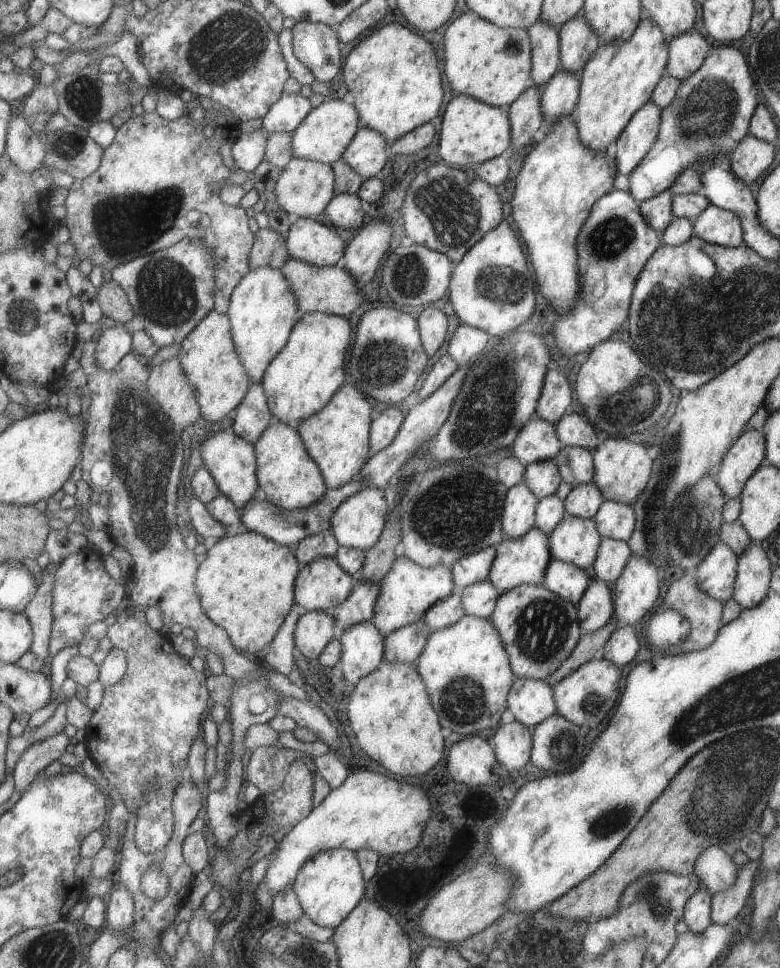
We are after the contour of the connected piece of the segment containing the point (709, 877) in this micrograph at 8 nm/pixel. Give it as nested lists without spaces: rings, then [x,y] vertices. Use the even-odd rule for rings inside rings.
[[[717,845],[705,848],[694,862],[694,873],[710,894],[730,887],[735,880],[736,868],[731,857]]]

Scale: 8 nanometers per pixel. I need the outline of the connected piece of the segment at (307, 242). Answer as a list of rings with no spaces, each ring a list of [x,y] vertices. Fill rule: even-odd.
[[[296,217],[293,220],[284,241],[289,258],[318,267],[340,265],[346,247],[333,226],[325,226],[307,217]]]

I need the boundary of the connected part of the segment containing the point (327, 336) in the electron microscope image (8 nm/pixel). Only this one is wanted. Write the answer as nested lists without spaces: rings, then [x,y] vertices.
[[[322,312],[299,314],[287,337],[286,343],[275,356],[271,357],[267,368],[262,374],[261,386],[266,396],[268,409],[274,420],[287,423],[291,426],[310,414],[317,412],[333,396],[333,393],[343,384],[349,382],[345,370],[347,352],[353,339],[353,324],[346,317],[328,315]]]

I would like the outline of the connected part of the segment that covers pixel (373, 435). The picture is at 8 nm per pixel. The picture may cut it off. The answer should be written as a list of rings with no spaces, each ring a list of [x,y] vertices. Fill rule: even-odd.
[[[389,406],[370,422],[368,447],[371,455],[390,443],[403,419],[404,416],[399,409]]]

